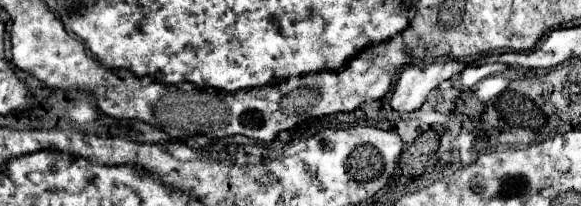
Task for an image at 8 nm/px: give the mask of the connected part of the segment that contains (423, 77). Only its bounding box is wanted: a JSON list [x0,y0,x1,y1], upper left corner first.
[392,60,464,112]

